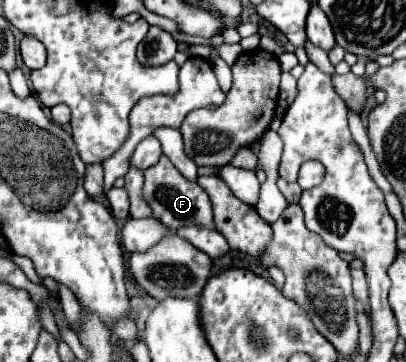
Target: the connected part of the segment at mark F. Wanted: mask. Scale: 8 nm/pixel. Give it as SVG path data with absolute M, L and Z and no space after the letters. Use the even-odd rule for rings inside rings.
M162 155L160 161L144 171L144 187L142 187L142 195L148 203L148 207L154 211L154 217L158 221L162 221L166 227L170 227L172 231L186 227L186 225L202 225L206 229L216 229L214 227L214 219L212 219L212 203L206 195L206 191L196 183L196 181L188 181L174 165L172 161Z

